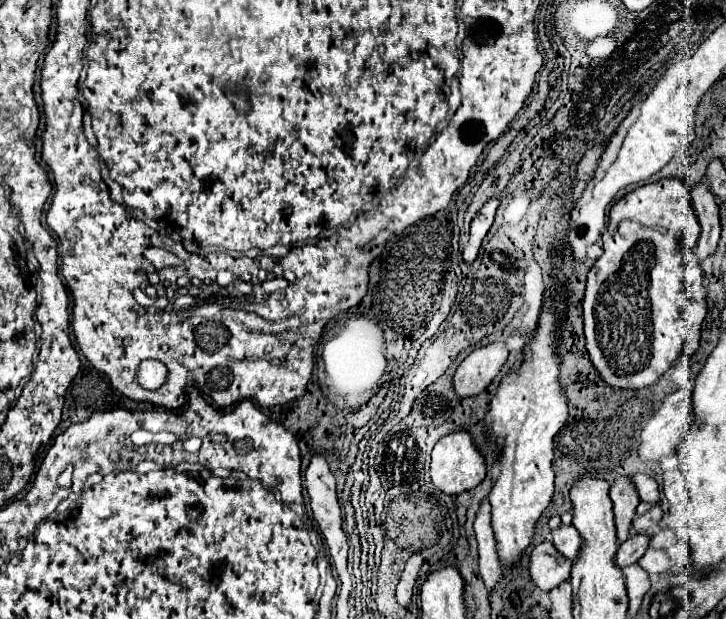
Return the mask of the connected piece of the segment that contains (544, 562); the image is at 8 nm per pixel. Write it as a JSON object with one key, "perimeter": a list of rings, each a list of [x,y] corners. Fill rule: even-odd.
{"perimeter":[[[550,540],[538,544],[530,554],[530,576],[540,590],[552,590],[570,578],[570,560]]]}

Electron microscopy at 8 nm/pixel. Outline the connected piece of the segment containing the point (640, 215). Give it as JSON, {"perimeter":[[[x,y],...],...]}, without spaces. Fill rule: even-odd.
{"perimeter":[[[678,178],[640,186],[612,206],[608,230],[602,236],[604,254],[588,272],[582,300],[586,350],[608,386],[646,388],[672,368],[686,342],[700,342],[706,284],[692,252],[698,234],[690,192]]]}

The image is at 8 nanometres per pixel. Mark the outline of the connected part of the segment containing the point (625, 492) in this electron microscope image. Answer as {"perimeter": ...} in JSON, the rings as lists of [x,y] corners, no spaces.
{"perimeter":[[[620,476],[614,486],[610,488],[610,498],[614,502],[614,516],[616,516],[616,528],[618,538],[624,542],[630,536],[632,518],[636,514],[636,506],[640,504],[638,492],[634,488],[634,482],[630,476]]]}

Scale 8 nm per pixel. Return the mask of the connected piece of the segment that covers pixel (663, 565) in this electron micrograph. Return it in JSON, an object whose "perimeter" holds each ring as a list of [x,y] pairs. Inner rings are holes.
{"perimeter":[[[648,548],[648,552],[640,558],[638,562],[648,574],[658,574],[658,572],[670,572],[674,568],[672,560],[668,558],[666,550],[656,550],[656,548]]]}

